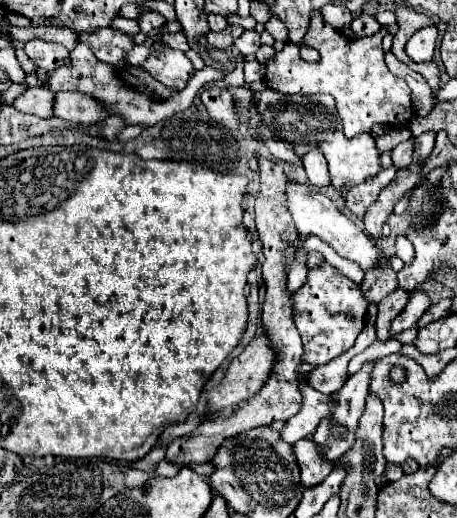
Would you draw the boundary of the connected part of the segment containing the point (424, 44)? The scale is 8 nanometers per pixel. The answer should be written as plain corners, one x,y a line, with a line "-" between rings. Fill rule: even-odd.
434,25
430,27
424,27
424,29
418,29
406,43
406,55
416,61
416,63
422,63
422,61
428,61
428,37
438,37
438,29

